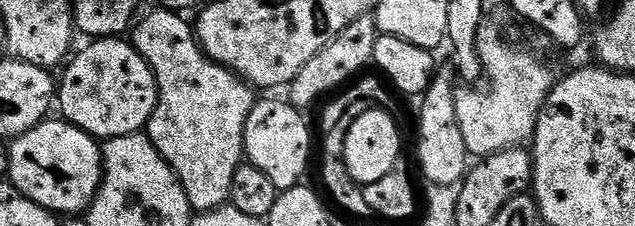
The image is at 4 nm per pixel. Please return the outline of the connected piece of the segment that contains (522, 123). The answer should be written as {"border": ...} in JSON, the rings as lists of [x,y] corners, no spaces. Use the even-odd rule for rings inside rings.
{"border":[[[491,21],[484,22],[475,37],[482,74],[487,75],[487,87],[478,91],[475,85],[456,90],[457,121],[465,139],[467,154],[471,157],[486,157],[509,147],[523,147],[535,138],[535,124],[543,113],[543,103],[557,82],[554,75],[535,55],[523,47],[510,43],[503,31]]]}

